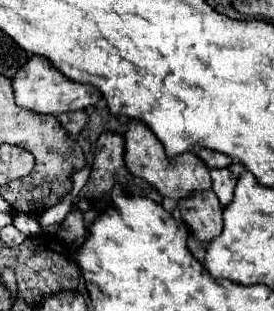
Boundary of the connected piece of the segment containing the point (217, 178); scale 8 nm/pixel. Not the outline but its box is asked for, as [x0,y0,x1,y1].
[210,168,236,206]

